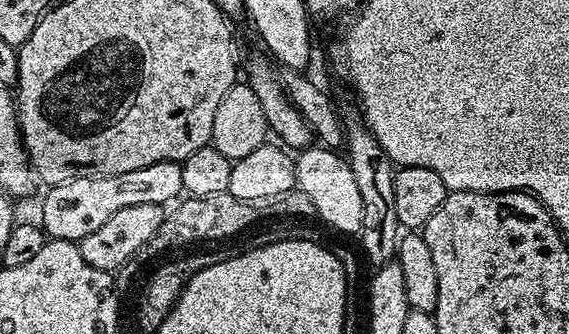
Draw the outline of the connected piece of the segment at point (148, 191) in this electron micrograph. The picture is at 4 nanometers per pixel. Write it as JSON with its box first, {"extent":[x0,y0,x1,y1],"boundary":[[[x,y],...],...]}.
{"extent":[39,161,182,243],"boundary":[[[171,161],[147,165],[147,169],[131,169],[131,173],[75,177],[46,190],[41,199],[39,226],[49,239],[77,243],[101,228],[111,218],[111,213],[119,213],[119,209],[127,209],[127,205],[169,205],[182,191],[181,163]]]}

